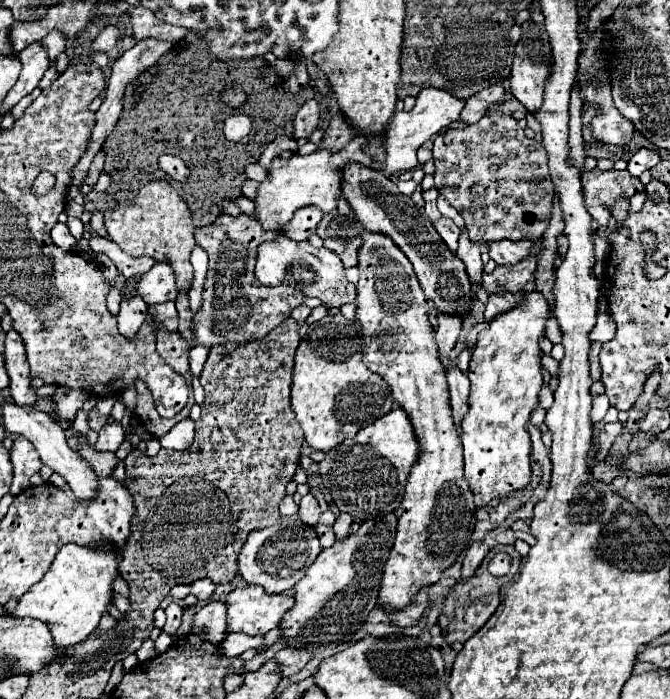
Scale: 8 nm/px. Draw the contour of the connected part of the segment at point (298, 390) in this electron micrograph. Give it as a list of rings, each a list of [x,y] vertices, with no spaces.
[[[341,315],[313,323],[307,337],[301,339],[295,353],[291,409],[297,415],[309,447],[329,451],[393,409],[389,385],[363,365],[361,351],[363,337],[359,323],[347,321]]]

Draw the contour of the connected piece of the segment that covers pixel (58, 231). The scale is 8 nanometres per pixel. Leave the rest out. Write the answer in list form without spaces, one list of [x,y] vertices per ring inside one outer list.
[[[57,223],[53,229],[51,229],[51,239],[57,247],[61,249],[73,249],[77,245],[77,239],[69,233],[69,227],[65,223]]]

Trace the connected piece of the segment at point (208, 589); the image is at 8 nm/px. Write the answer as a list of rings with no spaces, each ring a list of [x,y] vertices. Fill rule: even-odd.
[[[199,579],[199,581],[193,581],[193,583],[191,583],[191,593],[193,593],[197,599],[201,599],[201,601],[207,601],[213,591],[215,591],[215,583],[213,583],[213,581]]]

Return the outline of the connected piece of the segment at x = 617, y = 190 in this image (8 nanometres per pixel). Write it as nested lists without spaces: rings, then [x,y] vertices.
[[[583,171],[583,197],[587,211],[597,225],[607,227],[611,221],[611,207],[619,199],[631,199],[643,191],[643,183],[627,171]]]

